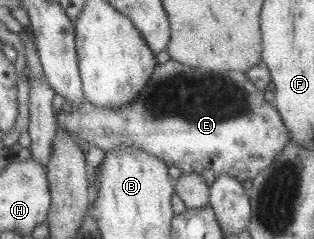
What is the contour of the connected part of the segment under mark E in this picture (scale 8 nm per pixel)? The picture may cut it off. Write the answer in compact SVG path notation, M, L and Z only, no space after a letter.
M171 58L163 64L155 64L153 73L138 98L125 104L122 109L105 109L83 101L69 113L57 114L57 129L67 131L75 141L95 144L104 153L113 147L135 147L145 151L168 167L177 167L180 174L200 174L203 169L213 170L214 176L229 174L240 182L252 180L261 170L272 163L288 143L288 132L276 109L263 98L244 75L229 70L212 72L203 68L185 66Z

